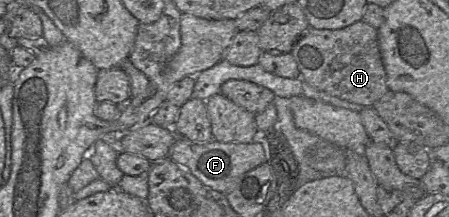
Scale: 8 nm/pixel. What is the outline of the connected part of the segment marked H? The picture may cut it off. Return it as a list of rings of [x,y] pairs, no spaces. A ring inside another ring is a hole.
[[[358,21],[342,29],[309,27],[291,51],[303,82],[329,95],[365,107],[372,107],[388,91],[378,30]]]

